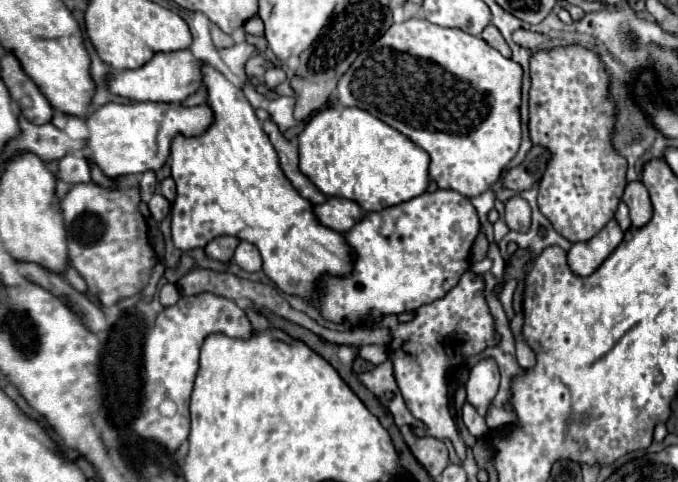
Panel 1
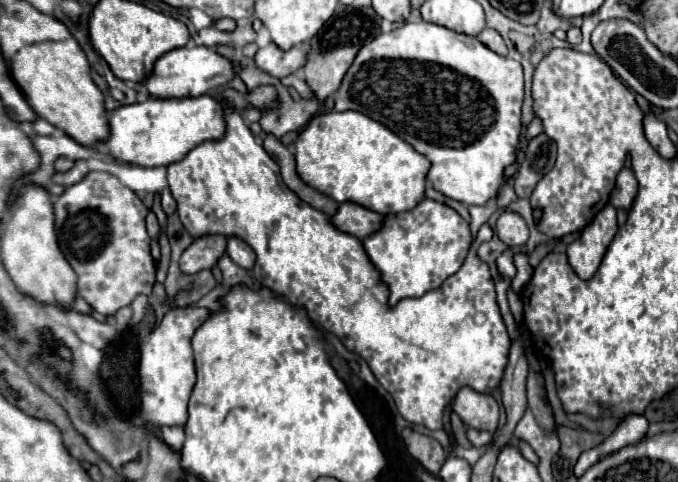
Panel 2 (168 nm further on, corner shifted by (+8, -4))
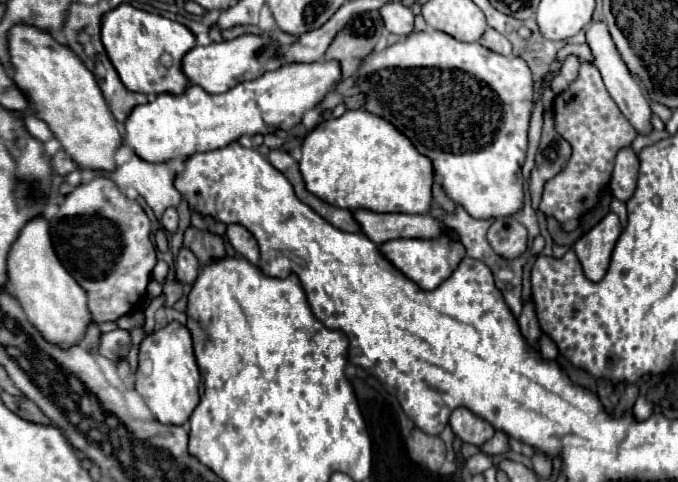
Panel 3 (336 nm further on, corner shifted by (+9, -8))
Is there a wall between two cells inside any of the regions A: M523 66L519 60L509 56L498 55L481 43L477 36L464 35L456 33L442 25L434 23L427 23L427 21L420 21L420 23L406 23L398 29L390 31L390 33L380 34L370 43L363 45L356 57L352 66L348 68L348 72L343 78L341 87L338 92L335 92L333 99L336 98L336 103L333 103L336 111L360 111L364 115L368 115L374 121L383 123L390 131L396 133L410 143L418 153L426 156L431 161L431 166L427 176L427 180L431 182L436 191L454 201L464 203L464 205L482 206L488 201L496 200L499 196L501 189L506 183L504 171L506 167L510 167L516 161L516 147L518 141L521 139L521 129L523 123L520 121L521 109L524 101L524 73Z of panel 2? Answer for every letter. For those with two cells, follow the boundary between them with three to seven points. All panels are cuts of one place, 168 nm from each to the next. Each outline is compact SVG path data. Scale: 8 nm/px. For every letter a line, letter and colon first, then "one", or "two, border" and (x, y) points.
A: one

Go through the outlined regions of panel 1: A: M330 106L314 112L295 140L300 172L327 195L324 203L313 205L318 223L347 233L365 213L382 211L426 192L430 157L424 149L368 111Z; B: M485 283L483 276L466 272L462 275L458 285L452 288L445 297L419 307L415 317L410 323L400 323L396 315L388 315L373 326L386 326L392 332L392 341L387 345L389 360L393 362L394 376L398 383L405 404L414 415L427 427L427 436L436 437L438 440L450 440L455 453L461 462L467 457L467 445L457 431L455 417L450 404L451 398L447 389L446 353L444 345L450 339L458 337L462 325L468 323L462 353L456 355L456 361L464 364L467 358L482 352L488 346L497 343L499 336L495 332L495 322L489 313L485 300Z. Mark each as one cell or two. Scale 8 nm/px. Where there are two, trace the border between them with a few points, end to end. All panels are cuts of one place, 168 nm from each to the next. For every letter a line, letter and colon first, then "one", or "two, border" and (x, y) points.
A: two, border (327, 197), (341, 196), (347, 198), (354, 201), (365, 212)
B: one

